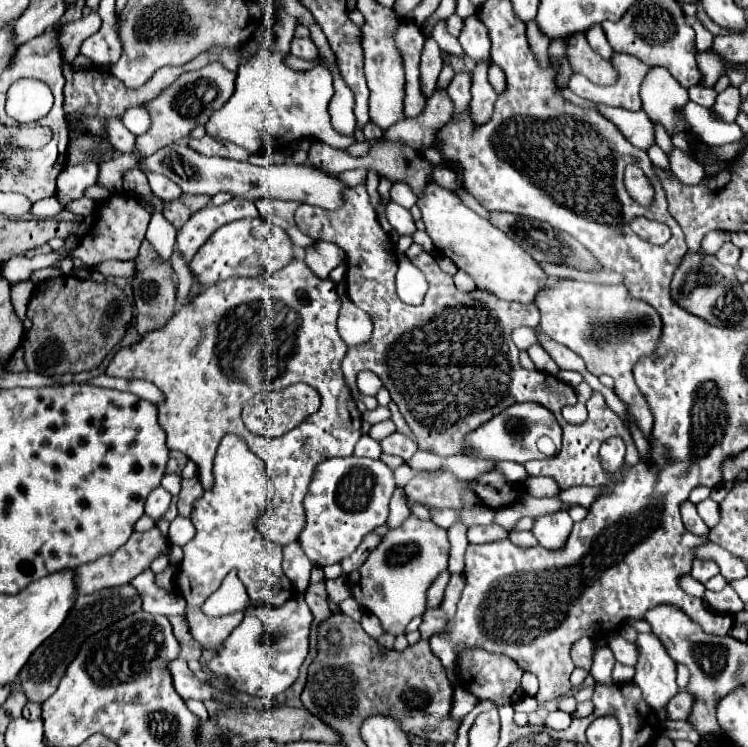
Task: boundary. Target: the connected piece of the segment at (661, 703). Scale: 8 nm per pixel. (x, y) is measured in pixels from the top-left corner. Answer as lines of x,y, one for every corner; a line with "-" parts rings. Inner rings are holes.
639,634
637,646
639,662
635,666
633,682
641,688
647,706
653,710
663,710
669,700
679,694
679,686
675,682
675,662
669,658
655,634

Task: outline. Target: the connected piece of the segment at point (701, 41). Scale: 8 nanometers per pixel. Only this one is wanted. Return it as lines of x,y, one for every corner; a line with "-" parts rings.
693,20
691,26
693,26
695,32
697,32
697,54
699,54
699,52
703,52
703,50
707,50
707,48
711,46
711,42
713,42
713,34
707,32
697,20

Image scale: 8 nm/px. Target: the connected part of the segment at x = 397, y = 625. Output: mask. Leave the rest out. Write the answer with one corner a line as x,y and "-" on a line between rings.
411,514
399,528
389,530
379,546
369,554
369,558
359,568
357,590
353,590
353,598
371,614
375,614
383,628
399,636
405,626
425,612
425,590
435,582
435,578
447,570
449,560
449,538
447,530
433,524
423,522
415,514

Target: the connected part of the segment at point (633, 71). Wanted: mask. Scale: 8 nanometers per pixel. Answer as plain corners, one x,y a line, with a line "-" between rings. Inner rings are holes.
613,52
611,64
617,70
617,82
611,86
593,84
583,74
571,74
569,78
569,90
575,92
581,98
609,104
609,106
621,106
627,110
639,110
641,98
639,98
639,86
649,72
649,66
641,62
639,58
633,58
631,54

